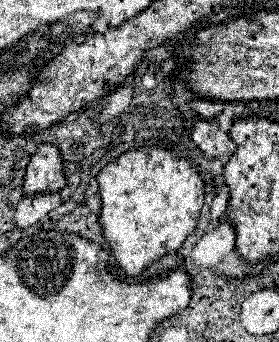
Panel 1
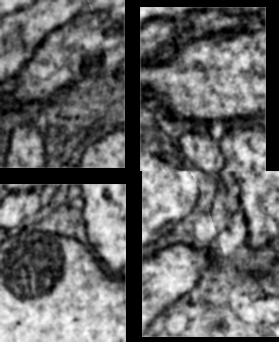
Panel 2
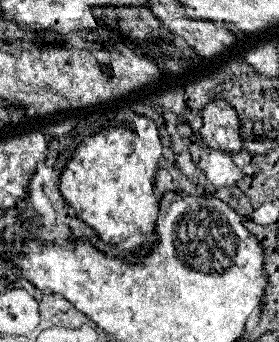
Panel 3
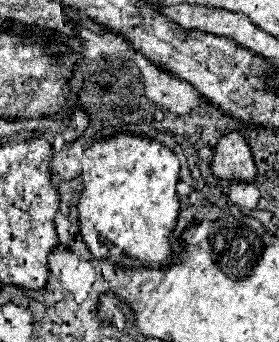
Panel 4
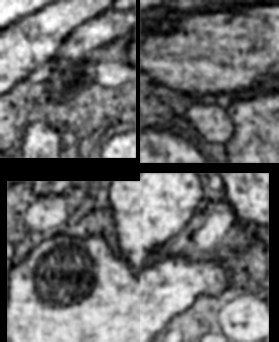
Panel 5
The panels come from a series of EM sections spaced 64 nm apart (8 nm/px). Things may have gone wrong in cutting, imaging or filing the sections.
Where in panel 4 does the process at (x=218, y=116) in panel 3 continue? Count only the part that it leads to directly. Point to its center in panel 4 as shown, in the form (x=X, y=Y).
(x=233, y=161)

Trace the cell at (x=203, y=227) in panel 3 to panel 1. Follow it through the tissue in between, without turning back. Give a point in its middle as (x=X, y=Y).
(x=56, y=310)

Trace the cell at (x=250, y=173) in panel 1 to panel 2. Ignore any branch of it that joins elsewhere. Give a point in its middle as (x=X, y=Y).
(x=275, y=176)

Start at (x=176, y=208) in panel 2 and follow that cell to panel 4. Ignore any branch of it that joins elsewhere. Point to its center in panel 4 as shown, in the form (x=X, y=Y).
(x=126, y=186)

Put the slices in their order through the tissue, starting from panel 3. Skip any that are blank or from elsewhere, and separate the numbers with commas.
3, 5, 2, 1, 4

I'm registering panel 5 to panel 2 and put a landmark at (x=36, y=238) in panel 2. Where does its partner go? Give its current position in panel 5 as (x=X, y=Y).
(x=62, y=245)

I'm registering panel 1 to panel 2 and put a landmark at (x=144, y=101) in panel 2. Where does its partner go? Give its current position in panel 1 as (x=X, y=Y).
(x=152, y=84)

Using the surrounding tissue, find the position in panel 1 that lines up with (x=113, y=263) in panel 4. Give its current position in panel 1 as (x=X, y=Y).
(x=163, y=280)

